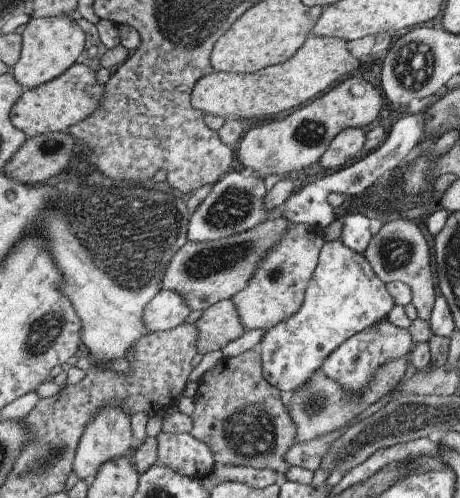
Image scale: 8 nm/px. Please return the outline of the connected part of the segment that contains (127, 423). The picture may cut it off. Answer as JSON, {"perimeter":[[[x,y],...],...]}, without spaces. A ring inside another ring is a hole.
{"perimeter":[[[115,401],[112,405],[105,407],[84,430],[75,455],[73,471],[78,475],[80,481],[85,481],[86,478],[95,478],[103,465],[119,457],[124,457],[124,452],[133,444],[131,418],[119,410],[119,403]]]}

